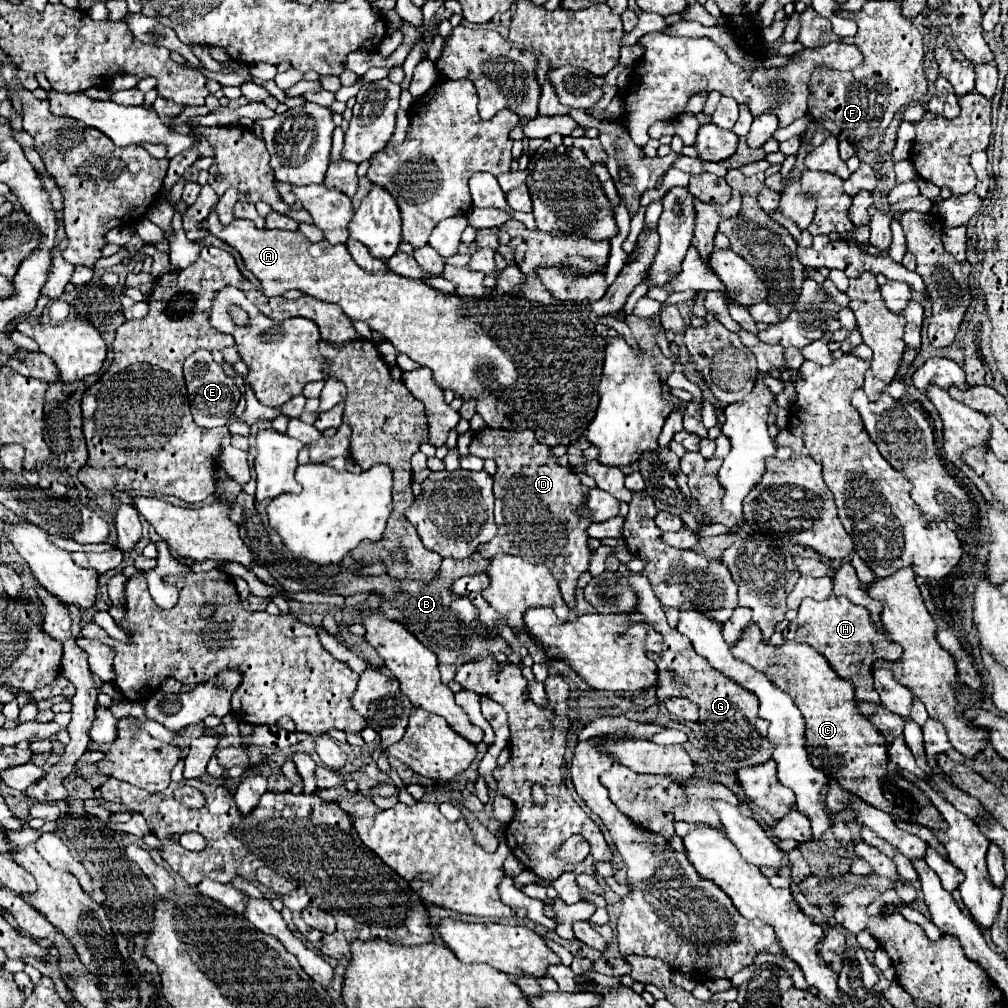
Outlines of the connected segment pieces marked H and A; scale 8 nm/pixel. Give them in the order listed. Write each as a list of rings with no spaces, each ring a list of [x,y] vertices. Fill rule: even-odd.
[[[828,596],[826,600],[812,600],[804,598],[798,616],[794,622],[788,624],[788,628],[782,632],[784,640],[798,640],[810,644],[816,652],[820,652],[832,670],[854,684],[856,698],[866,702],[880,702],[878,692],[872,684],[872,662],[878,658],[884,660],[898,660],[900,658],[900,646],[886,640],[882,632],[876,630],[876,626],[870,620],[870,612],[864,606],[852,604],[846,596]]]
[[[212,212],[200,228],[240,252],[246,268],[260,280],[266,296],[282,296],[286,290],[298,288],[318,300],[336,302],[352,322],[366,322],[374,332],[392,342],[398,352],[430,368],[434,382],[442,390],[452,390],[454,396],[462,400],[476,398],[478,412],[492,428],[530,428],[542,444],[568,446],[578,442],[596,414],[596,384],[600,382],[604,362],[604,338],[596,334],[594,324],[588,320],[586,302],[576,302],[574,306],[544,306],[510,294],[498,294],[496,290],[480,300],[460,298],[456,294],[446,296],[422,280],[404,278],[394,272],[366,272],[352,260],[344,244],[330,244],[328,240],[312,244],[300,230],[258,230],[252,220],[234,220],[222,226],[216,212]]]

